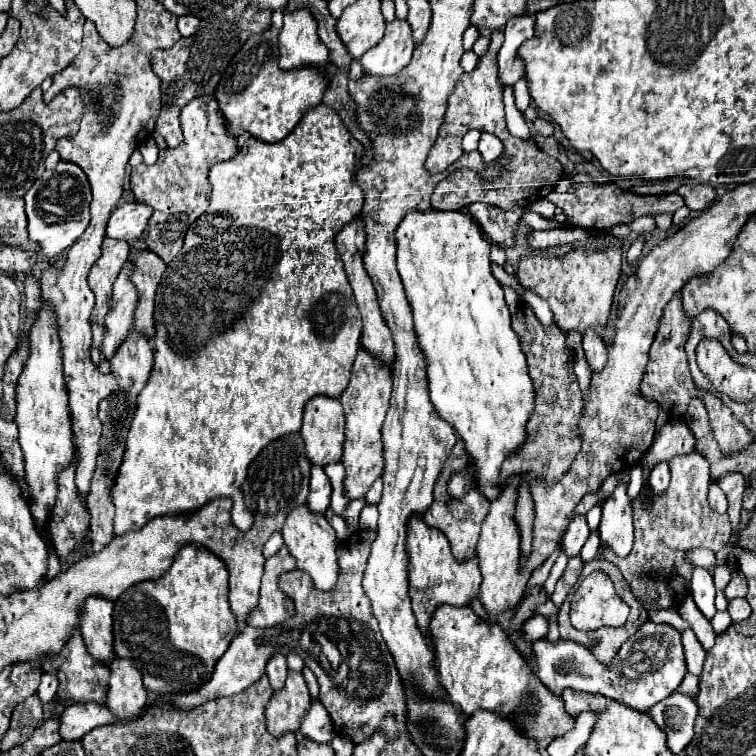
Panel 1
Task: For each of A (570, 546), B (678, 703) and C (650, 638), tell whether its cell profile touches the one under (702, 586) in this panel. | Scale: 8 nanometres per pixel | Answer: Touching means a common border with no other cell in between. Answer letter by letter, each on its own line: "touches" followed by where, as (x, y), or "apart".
A: apart
B: apart
C: apart

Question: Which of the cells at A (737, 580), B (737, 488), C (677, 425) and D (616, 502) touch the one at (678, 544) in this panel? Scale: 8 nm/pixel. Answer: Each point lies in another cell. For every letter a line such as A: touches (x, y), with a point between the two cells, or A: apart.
A: apart
B: touches (730, 521)
C: touches (680, 454)
D: touches (633, 537)

